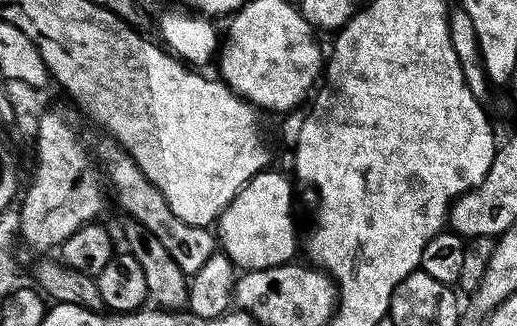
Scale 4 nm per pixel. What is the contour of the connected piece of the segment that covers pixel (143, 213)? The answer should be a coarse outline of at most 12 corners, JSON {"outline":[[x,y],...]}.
{"outline":[[119,145],[100,157],[127,216],[184,274],[218,251],[213,230],[182,223]]}

